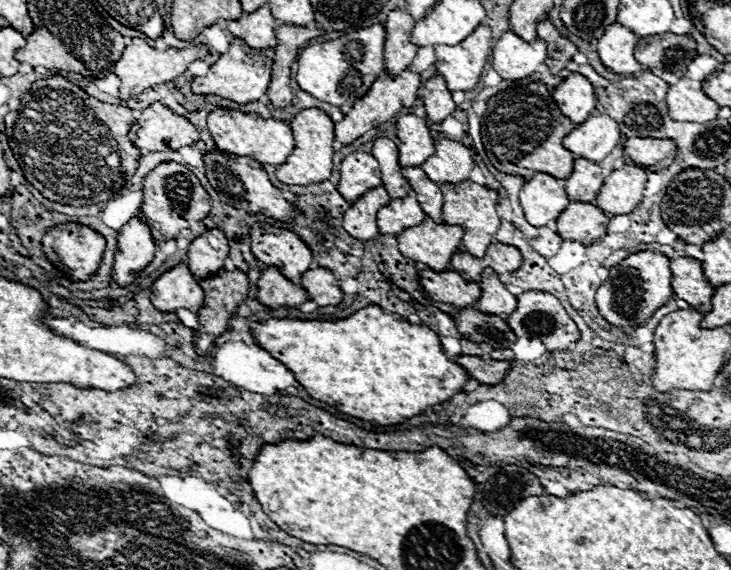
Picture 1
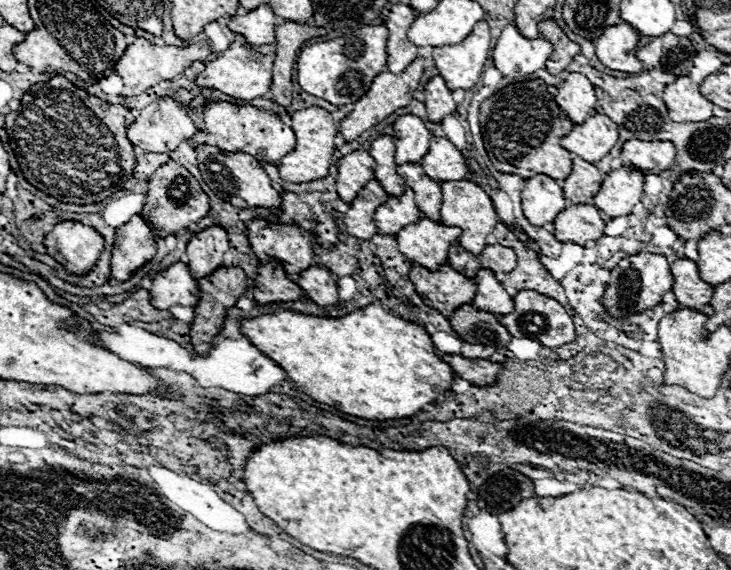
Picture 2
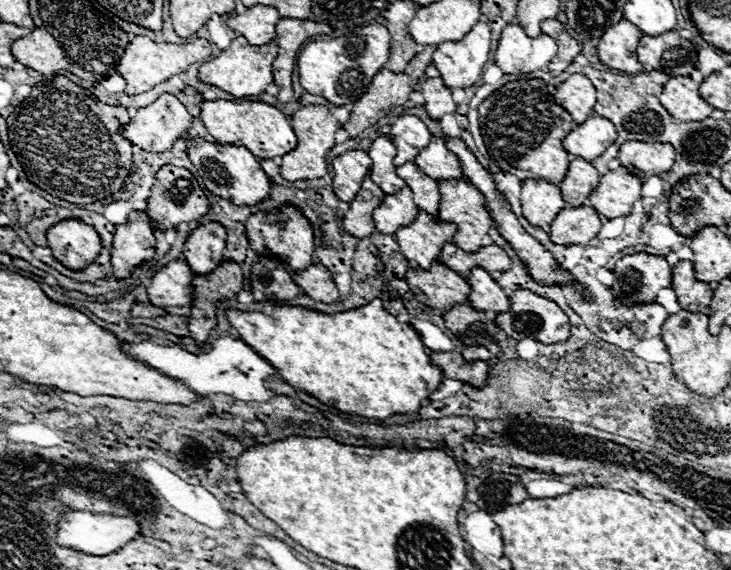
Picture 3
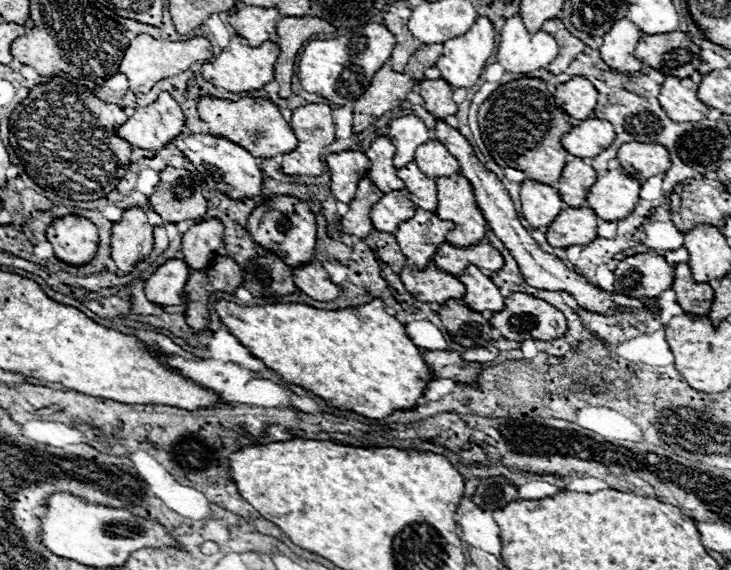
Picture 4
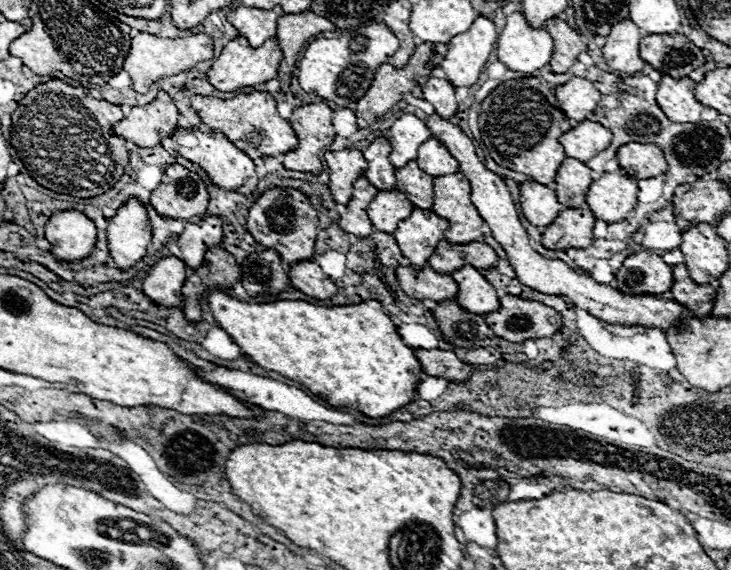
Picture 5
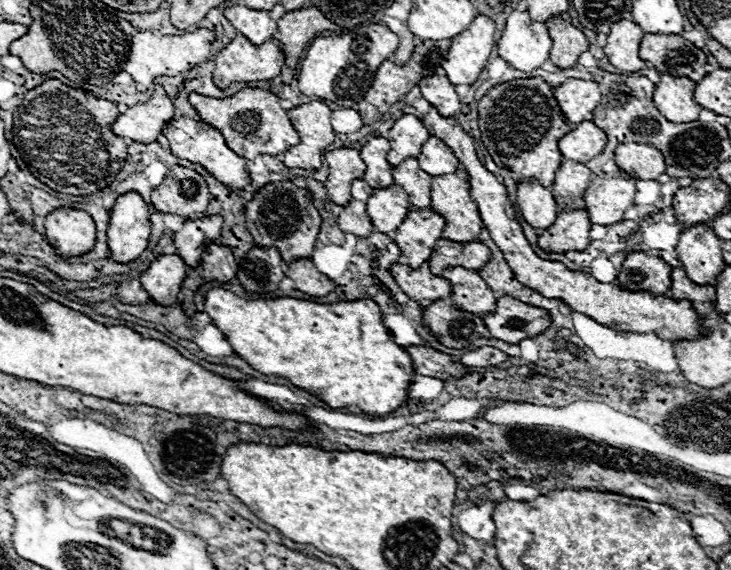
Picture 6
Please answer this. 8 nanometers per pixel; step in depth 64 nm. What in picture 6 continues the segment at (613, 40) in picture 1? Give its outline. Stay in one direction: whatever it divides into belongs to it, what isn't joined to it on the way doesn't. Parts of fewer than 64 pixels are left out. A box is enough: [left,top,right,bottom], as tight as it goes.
[604,20,646,72]

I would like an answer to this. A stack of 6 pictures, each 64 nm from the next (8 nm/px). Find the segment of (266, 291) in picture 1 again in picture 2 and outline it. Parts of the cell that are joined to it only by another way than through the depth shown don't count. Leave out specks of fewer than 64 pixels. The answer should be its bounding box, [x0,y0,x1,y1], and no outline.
[254,262,306,304]

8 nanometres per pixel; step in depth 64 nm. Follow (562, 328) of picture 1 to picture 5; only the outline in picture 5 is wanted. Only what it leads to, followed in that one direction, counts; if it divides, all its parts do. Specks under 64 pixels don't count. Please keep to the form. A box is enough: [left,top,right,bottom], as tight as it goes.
[486,296,560,342]

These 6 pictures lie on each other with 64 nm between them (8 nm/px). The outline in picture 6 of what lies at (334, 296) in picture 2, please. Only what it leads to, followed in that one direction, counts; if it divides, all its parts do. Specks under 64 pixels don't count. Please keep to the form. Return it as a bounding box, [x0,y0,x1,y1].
[286,258,336,296]

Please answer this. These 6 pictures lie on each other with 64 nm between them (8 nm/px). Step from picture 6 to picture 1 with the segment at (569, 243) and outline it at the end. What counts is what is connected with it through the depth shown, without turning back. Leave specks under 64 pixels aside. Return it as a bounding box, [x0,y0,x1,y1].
[556,202,608,244]

